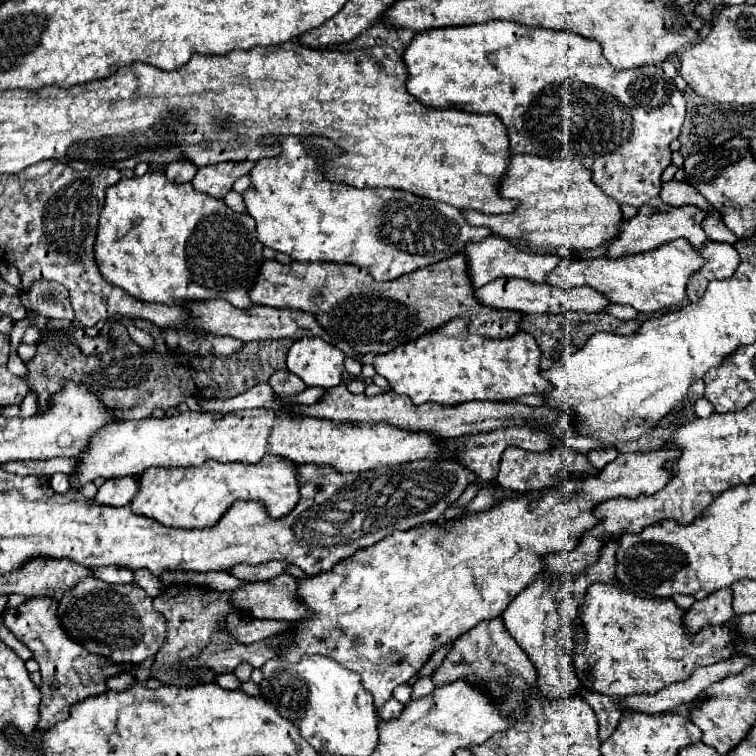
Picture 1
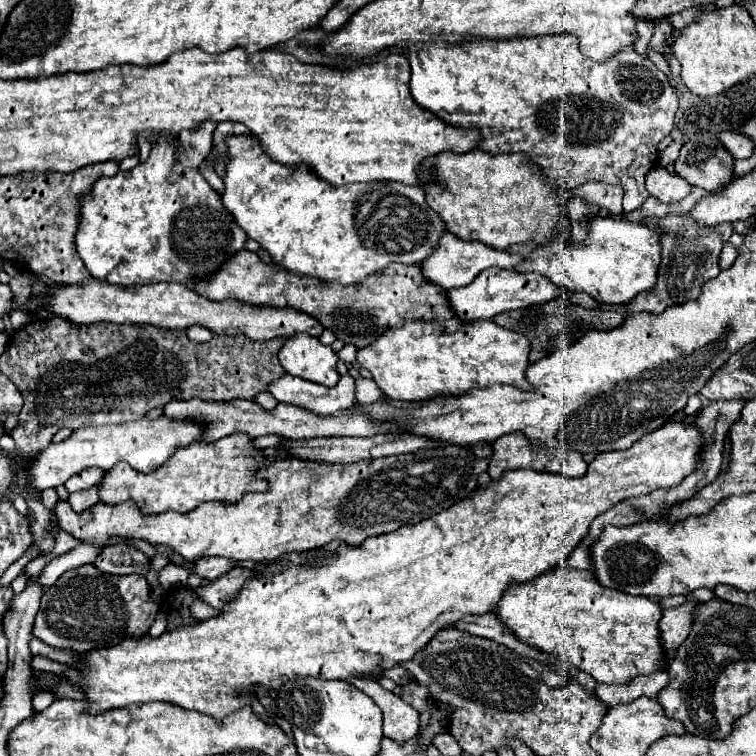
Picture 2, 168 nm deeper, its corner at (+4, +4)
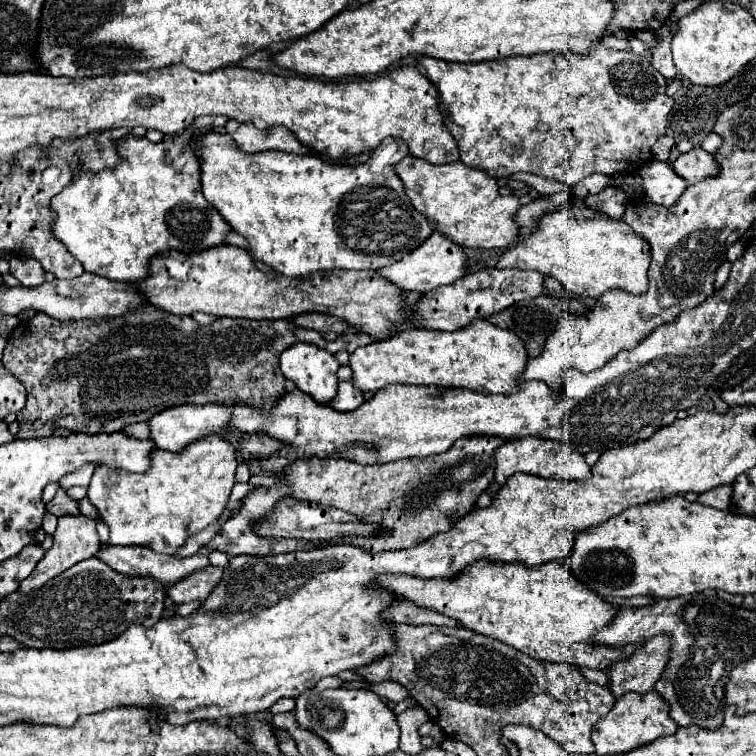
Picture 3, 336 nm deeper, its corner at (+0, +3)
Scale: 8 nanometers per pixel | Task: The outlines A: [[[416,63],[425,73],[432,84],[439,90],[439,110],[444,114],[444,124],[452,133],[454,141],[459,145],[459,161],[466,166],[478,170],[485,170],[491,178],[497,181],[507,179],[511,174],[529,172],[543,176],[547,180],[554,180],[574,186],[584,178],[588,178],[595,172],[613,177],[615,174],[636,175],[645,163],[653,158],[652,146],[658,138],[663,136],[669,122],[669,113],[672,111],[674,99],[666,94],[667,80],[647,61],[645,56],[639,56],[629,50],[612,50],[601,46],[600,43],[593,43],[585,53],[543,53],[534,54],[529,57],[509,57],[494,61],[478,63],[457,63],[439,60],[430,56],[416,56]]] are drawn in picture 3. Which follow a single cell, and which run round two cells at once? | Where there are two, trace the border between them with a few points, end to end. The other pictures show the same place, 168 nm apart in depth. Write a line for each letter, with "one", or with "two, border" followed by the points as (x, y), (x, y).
A: one

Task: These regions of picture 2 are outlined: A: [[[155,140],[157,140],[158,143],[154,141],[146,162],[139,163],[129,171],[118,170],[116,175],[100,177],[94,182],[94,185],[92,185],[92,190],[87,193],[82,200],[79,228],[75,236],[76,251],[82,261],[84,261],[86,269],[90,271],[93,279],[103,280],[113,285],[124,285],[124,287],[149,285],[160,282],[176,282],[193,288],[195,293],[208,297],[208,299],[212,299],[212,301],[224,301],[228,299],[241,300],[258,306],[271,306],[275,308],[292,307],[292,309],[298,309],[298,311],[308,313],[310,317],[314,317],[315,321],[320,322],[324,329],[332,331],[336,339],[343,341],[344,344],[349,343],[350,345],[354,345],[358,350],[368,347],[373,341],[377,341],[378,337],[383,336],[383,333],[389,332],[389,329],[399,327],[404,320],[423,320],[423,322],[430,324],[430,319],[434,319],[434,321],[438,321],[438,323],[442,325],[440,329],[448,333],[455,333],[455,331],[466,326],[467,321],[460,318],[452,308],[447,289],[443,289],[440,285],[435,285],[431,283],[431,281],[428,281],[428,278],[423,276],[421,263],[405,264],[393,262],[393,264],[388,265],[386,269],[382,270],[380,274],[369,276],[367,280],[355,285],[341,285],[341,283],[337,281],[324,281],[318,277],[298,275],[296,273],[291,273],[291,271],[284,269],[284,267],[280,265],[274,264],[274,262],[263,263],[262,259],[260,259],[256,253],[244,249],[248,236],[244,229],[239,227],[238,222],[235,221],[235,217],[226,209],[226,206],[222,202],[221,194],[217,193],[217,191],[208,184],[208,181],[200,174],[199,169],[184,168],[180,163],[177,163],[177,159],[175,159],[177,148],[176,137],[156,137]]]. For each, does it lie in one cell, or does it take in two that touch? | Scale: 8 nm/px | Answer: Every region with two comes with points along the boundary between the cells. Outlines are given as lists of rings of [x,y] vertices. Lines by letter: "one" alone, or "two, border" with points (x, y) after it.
A: two, border (243, 249), (214, 275), (192, 287)

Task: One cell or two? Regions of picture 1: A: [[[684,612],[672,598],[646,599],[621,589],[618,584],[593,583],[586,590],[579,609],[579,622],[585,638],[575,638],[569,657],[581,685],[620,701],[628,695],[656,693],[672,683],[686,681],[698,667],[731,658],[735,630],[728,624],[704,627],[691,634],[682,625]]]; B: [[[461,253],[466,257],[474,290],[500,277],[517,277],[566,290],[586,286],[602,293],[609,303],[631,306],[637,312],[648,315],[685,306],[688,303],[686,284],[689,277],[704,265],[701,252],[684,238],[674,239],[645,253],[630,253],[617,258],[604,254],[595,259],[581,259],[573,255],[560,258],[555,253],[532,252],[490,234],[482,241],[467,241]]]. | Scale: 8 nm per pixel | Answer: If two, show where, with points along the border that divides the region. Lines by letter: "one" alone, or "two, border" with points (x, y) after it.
A: one
B: two, border (561, 258), (544, 278), (545, 282)

